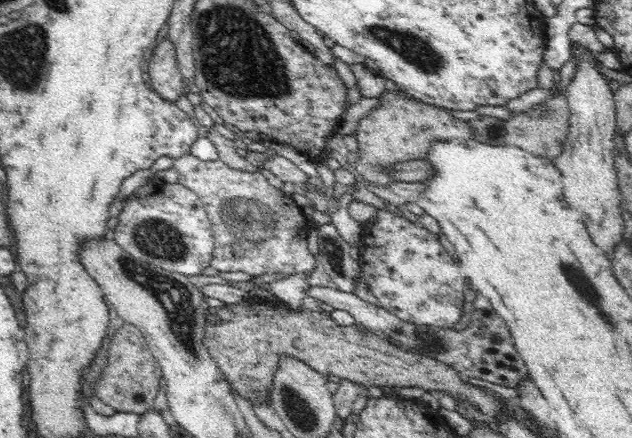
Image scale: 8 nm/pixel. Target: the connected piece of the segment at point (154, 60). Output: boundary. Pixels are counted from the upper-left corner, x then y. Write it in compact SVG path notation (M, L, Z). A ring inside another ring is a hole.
M158 33L152 55L146 59L149 63L150 85L172 104L178 101L180 95L186 95L192 88L188 79L184 79L184 75L178 70L175 53L174 43L168 38L161 39L160 33Z

